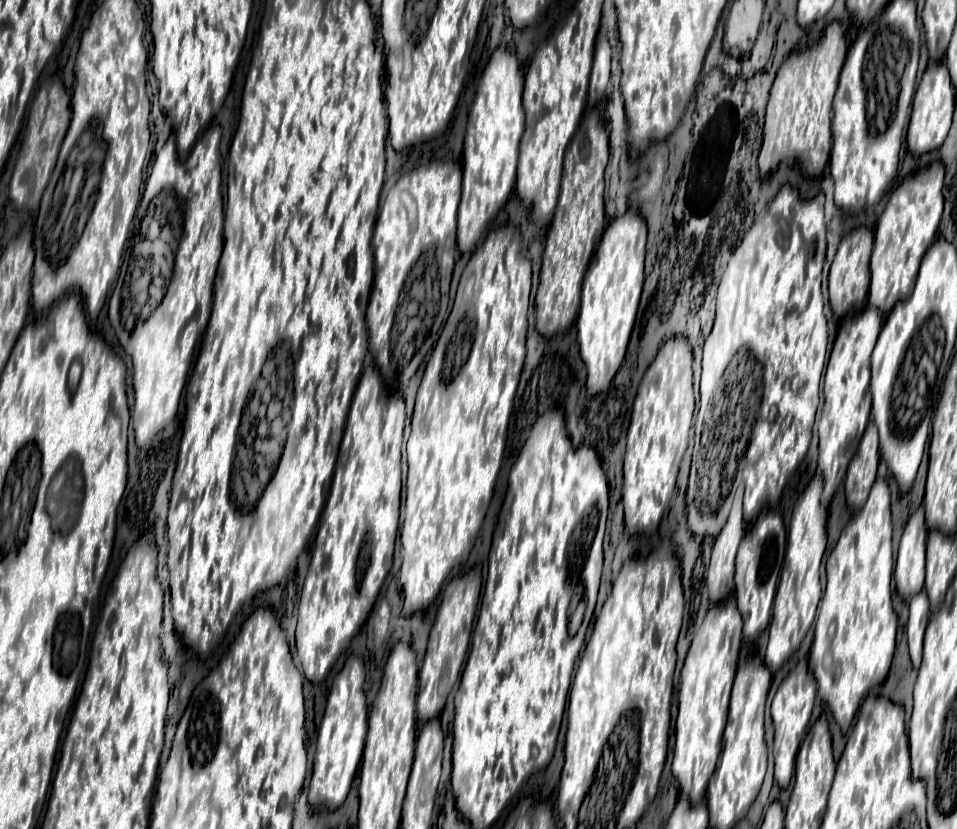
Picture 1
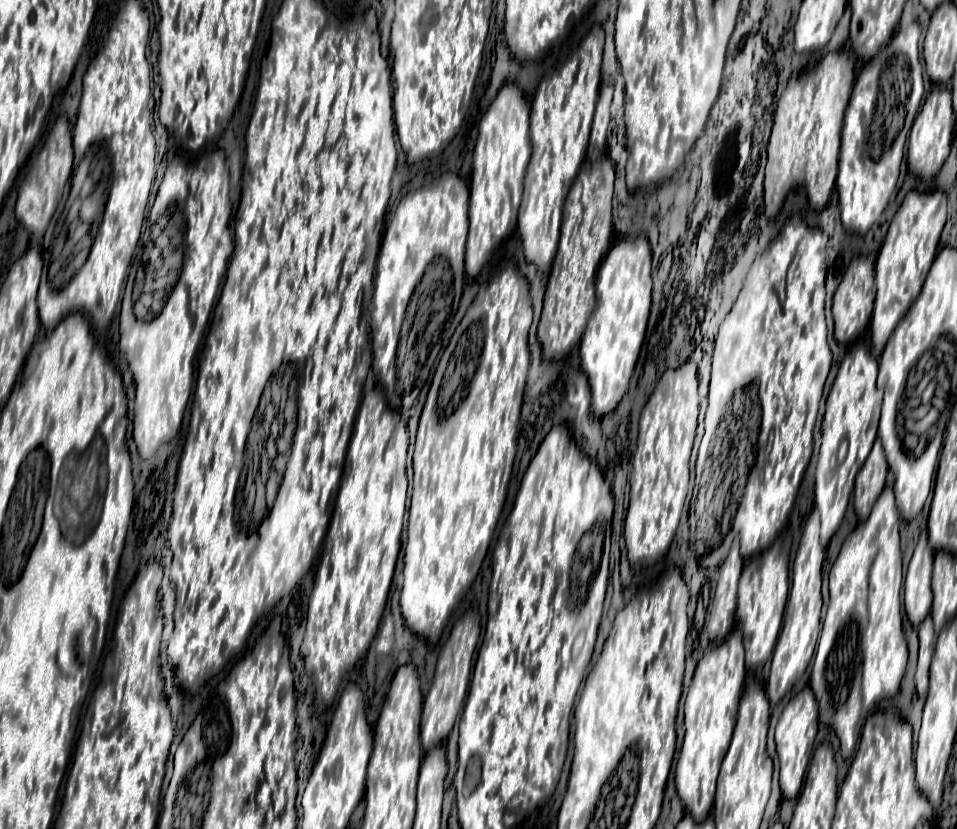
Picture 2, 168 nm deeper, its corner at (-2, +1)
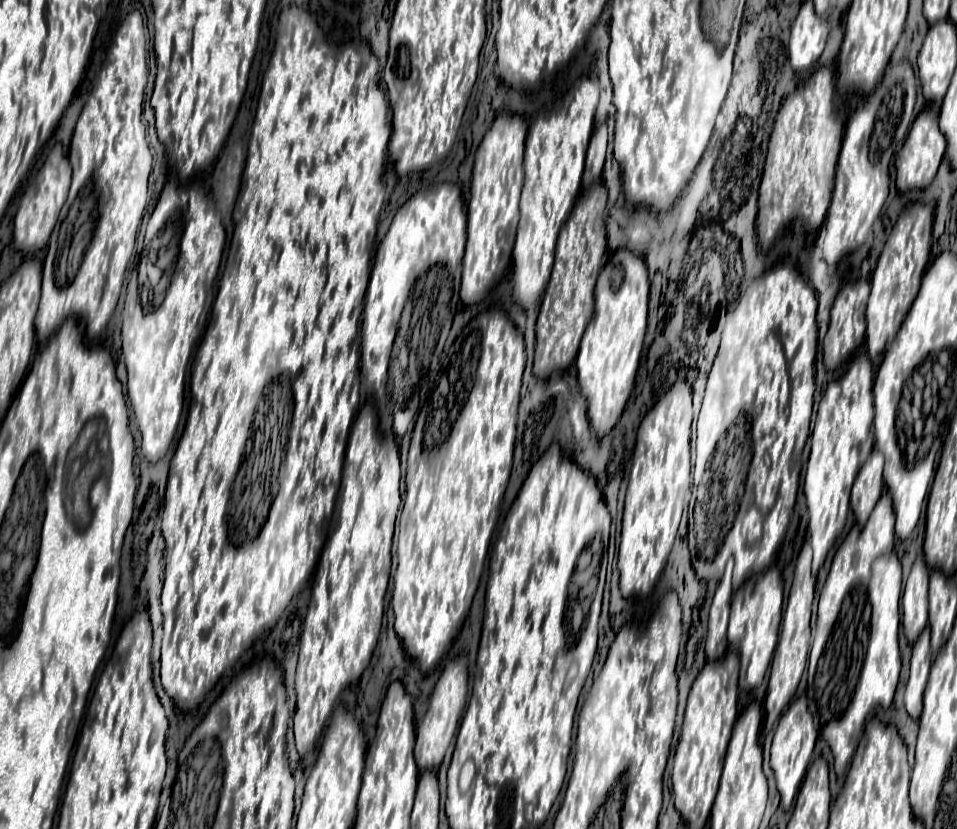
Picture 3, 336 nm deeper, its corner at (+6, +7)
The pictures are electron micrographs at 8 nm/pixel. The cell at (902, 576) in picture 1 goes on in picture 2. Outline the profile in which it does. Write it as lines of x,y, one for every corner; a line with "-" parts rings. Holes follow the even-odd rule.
922,534
904,580
904,606
908,620
912,622
914,628
922,624
922,620
930,614
932,608
932,590
930,590
932,562
934,562
934,550
928,546
928,536

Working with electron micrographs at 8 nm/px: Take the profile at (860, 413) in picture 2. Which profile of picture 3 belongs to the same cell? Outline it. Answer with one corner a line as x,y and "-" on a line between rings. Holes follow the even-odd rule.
858,354
848,362
846,372
828,384
816,412
812,430
810,458
804,478
804,494
810,512
810,542
814,550
814,574
824,564
828,550
844,528
849,510
854,478
868,458
874,443
874,404
872,404
874,370
866,354

